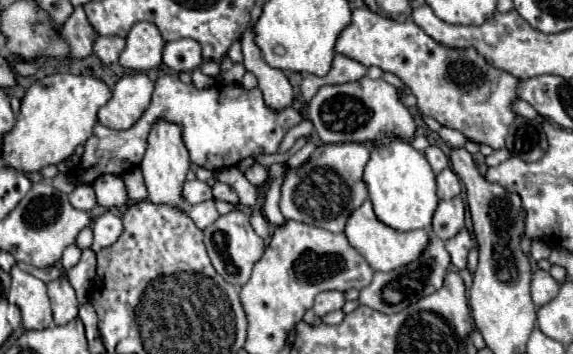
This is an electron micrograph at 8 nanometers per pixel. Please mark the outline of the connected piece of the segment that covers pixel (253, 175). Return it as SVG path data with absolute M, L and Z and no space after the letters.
M252 164L252 166L244 172L244 176L246 176L254 186L262 186L262 184L268 180L268 170L266 170L264 166L260 166L260 164Z

